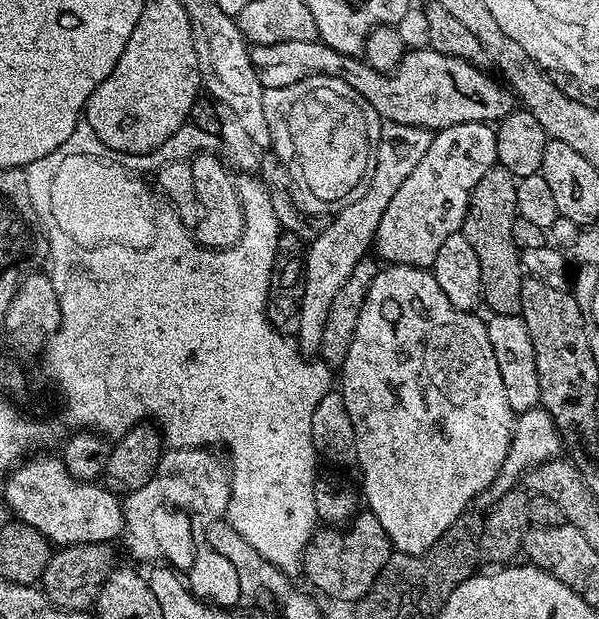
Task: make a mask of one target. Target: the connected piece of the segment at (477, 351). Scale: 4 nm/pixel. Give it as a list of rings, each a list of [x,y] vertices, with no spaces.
[[[409,264],[385,266],[378,271],[376,278],[367,290],[363,310],[359,310],[359,322],[351,338],[351,346],[345,351],[345,363],[339,369],[341,385],[339,391],[351,414],[351,426],[355,430],[357,443],[356,467],[361,467],[361,488],[365,491],[364,507],[379,518],[379,526],[387,534],[398,553],[406,556],[421,556],[449,529],[472,505],[473,498],[480,494],[489,483],[498,479],[498,472],[503,466],[504,456],[512,440],[515,413],[507,406],[507,393],[503,390],[503,378],[499,378],[499,362],[495,362],[495,350],[491,350],[491,338],[487,338],[486,321],[472,316],[472,311],[459,310],[439,290],[432,271],[412,268]]]

